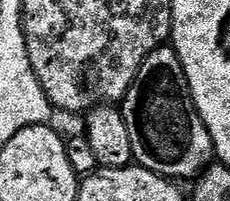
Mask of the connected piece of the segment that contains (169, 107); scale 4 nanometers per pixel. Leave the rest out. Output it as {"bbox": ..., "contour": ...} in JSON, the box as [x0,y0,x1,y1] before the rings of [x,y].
{"bbox":[122,45,213,180],"contour":[[[162,45],[146,56],[142,68],[138,68],[134,84],[126,92],[122,113],[130,131],[130,148],[135,165],[173,180],[195,179],[213,165],[210,132],[198,116],[186,72],[182,72],[182,64],[171,45]]]}

